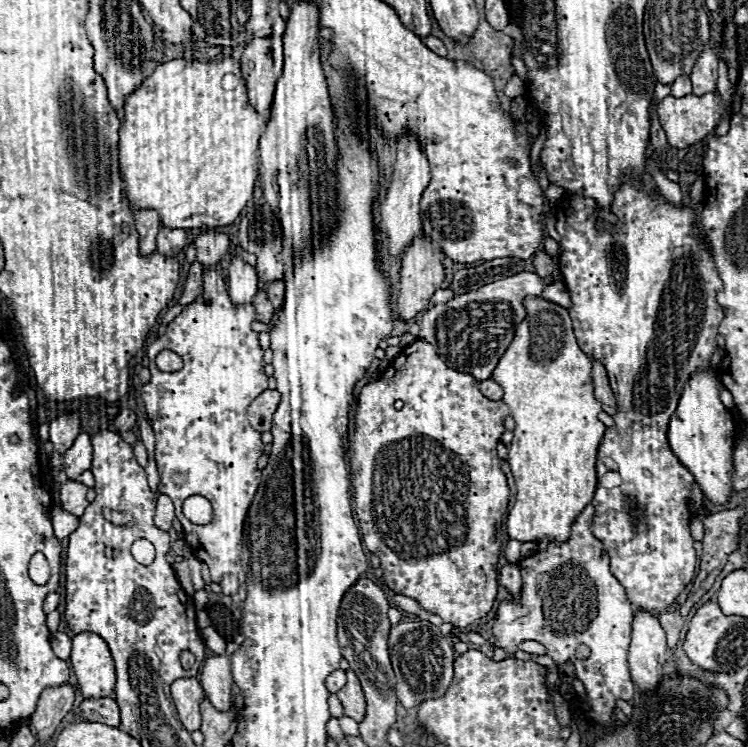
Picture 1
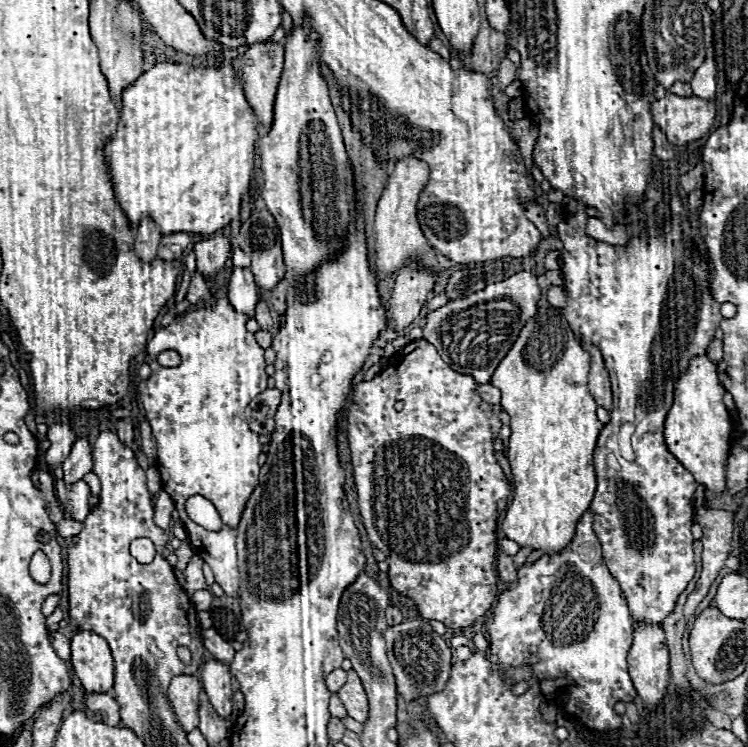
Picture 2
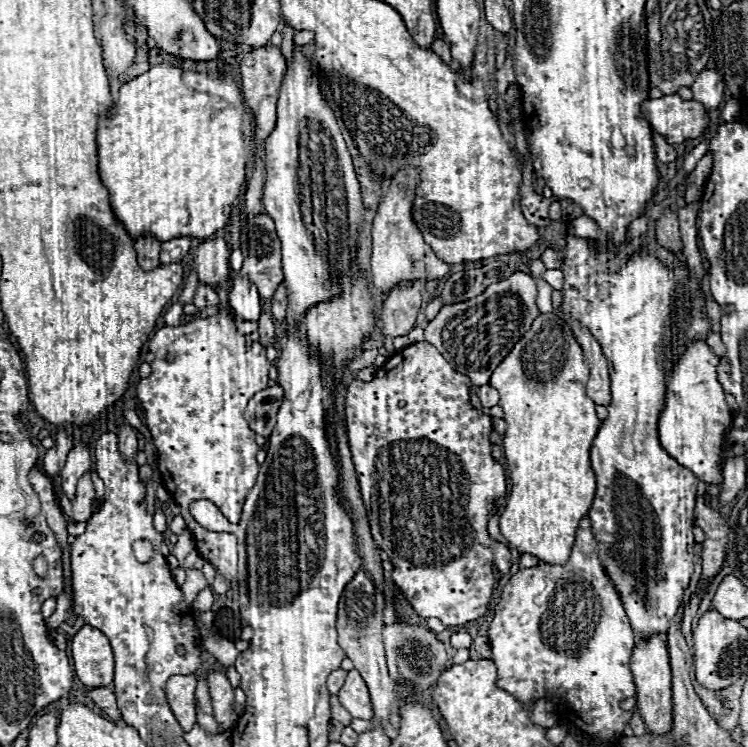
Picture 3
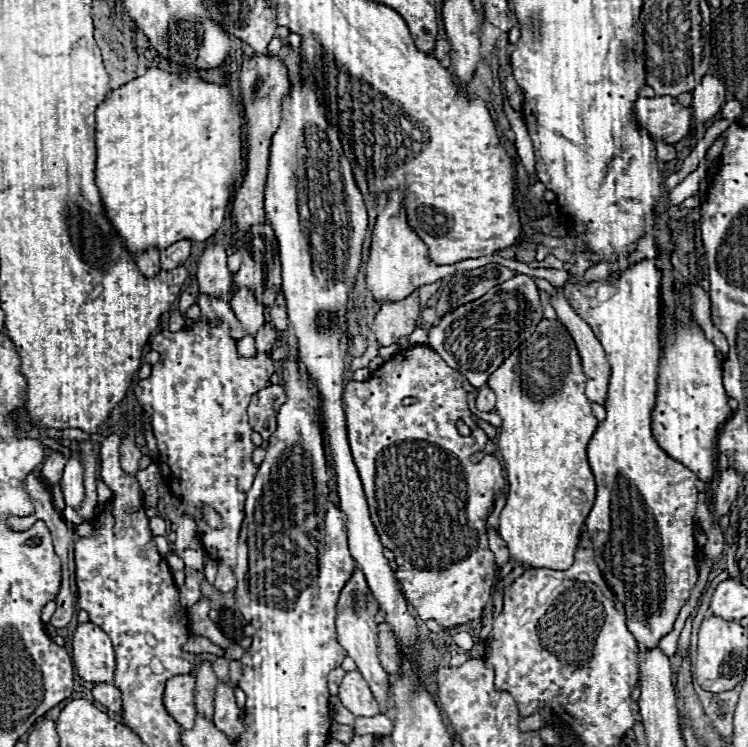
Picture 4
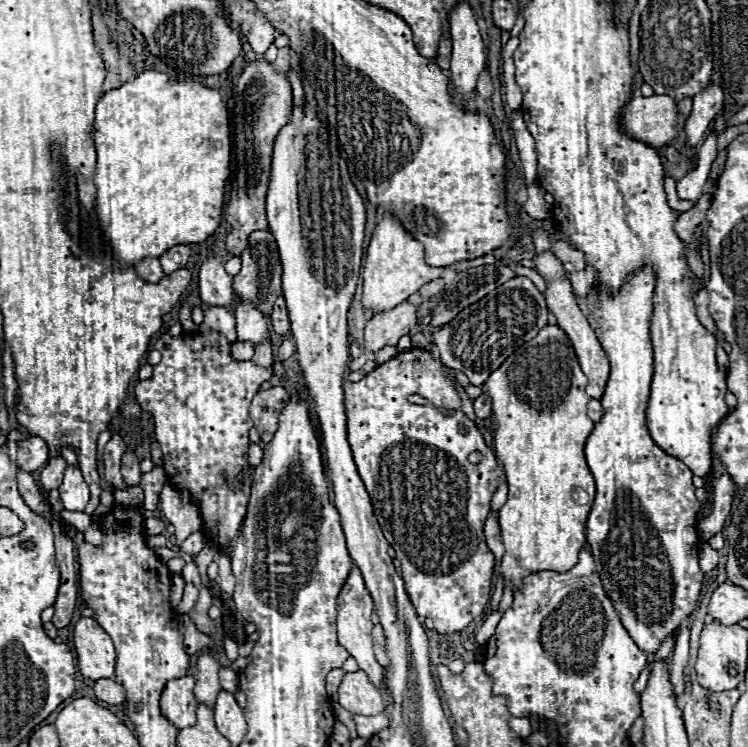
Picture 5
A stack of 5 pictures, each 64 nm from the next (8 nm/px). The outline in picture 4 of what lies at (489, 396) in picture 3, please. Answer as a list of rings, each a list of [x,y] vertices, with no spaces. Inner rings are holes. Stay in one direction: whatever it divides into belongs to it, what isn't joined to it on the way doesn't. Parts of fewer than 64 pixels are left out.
[[[480,388],[478,398],[476,398],[476,408],[480,412],[492,412],[494,410],[494,402],[496,402],[494,392],[490,388]]]

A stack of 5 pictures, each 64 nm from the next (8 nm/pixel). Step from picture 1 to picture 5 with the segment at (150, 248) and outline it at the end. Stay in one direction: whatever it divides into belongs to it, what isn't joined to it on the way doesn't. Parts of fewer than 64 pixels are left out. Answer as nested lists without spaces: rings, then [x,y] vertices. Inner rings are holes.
[[[146,258],[146,260],[138,262],[138,264],[134,264],[134,268],[138,270],[140,278],[146,280],[146,282],[150,282],[150,284],[160,282],[162,276],[164,276],[164,272],[160,268],[160,260],[156,260],[156,258]]]

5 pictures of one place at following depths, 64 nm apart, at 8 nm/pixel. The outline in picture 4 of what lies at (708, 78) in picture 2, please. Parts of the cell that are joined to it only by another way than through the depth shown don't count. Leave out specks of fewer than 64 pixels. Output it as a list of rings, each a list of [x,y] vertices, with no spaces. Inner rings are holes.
[[[704,76],[692,96],[692,136],[698,136],[698,132],[704,130],[704,124],[720,112],[724,104],[724,86],[718,78]]]

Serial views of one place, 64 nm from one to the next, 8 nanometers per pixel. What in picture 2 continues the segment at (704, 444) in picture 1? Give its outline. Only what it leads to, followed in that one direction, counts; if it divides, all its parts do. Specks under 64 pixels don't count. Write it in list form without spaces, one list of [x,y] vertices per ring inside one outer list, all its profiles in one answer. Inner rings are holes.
[[[706,354],[694,356],[676,382],[674,402],[664,420],[664,440],[668,450],[688,472],[694,474],[698,484],[704,484],[716,494],[722,494],[726,488],[726,458],[732,432],[732,420],[722,402],[724,392],[724,386],[718,382],[716,362]]]

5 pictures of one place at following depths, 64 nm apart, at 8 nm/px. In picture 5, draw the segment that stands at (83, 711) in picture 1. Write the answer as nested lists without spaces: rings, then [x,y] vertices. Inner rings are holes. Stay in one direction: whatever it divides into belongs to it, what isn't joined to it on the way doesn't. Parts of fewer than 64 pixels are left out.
[[[100,678],[100,680],[96,680],[94,692],[96,692],[96,696],[98,696],[102,702],[106,702],[106,704],[122,704],[122,702],[126,700],[124,688],[122,688],[120,684],[116,684],[114,680],[110,680],[110,678]]]

